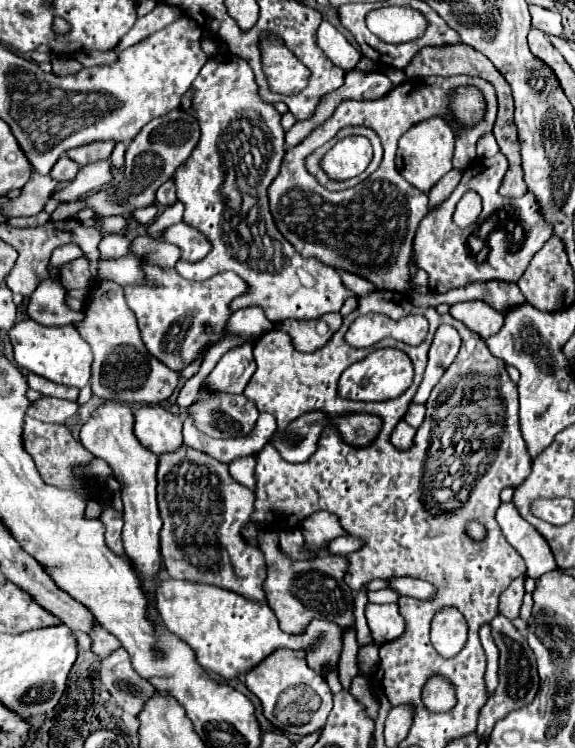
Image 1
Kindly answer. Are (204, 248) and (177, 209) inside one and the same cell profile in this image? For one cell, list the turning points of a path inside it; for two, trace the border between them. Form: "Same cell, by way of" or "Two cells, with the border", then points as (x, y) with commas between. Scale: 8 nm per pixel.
Two cells, with the border (159, 239), (162, 235), (162, 232), (166, 228), (169, 228), (170, 226), (173, 226), (174, 224), (183, 221)

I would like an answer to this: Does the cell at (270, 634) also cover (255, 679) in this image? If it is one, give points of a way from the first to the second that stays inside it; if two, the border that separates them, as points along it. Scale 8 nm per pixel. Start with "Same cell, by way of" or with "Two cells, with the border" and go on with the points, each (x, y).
Two cells, with the border (243, 678), (254, 666), (261, 664), (262, 660), (265, 660), (272, 652), (277, 652), (279, 649), (307, 649), (308, 666), (315, 673), (325, 677)

